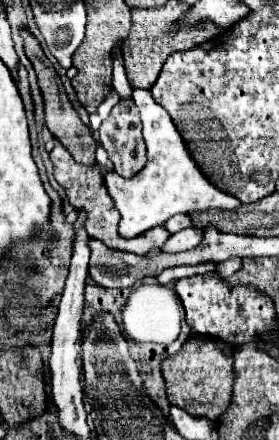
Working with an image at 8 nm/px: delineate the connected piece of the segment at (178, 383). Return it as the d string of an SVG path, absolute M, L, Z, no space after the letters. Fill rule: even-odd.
M197 339L187 341L187 345L179 353L163 361L163 377L167 383L169 401L191 413L193 417L217 421L223 409L229 407L233 385L233 359L225 357L221 349L213 347L213 343L199 343Z

